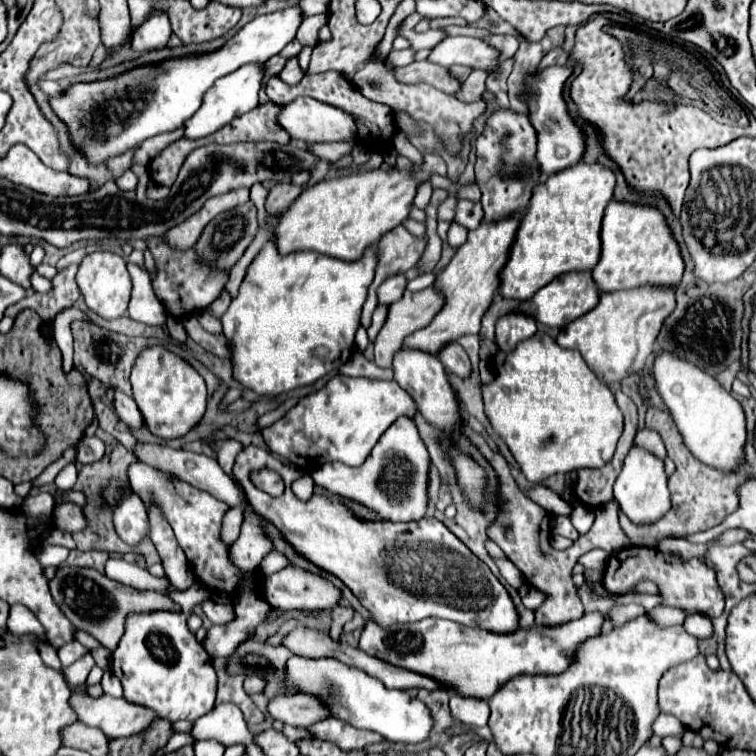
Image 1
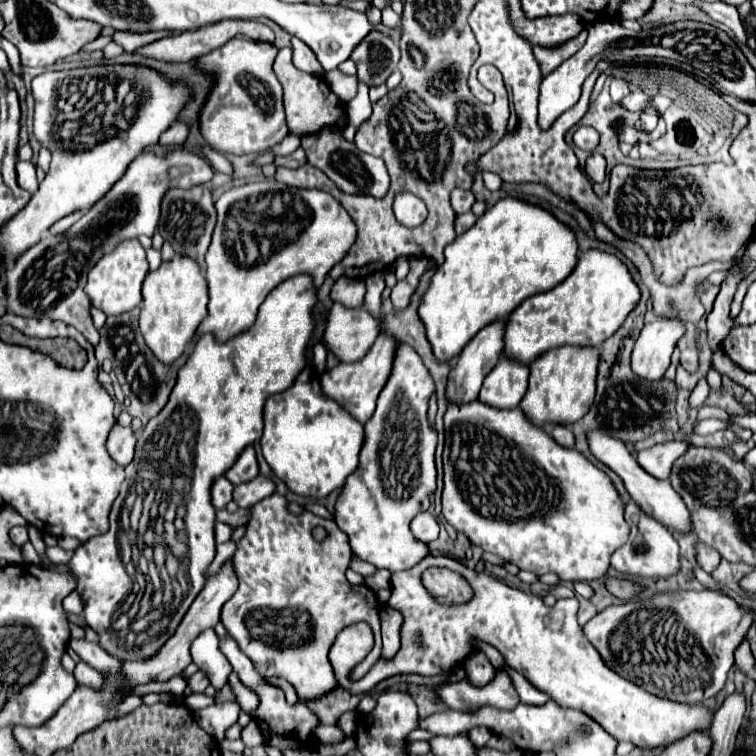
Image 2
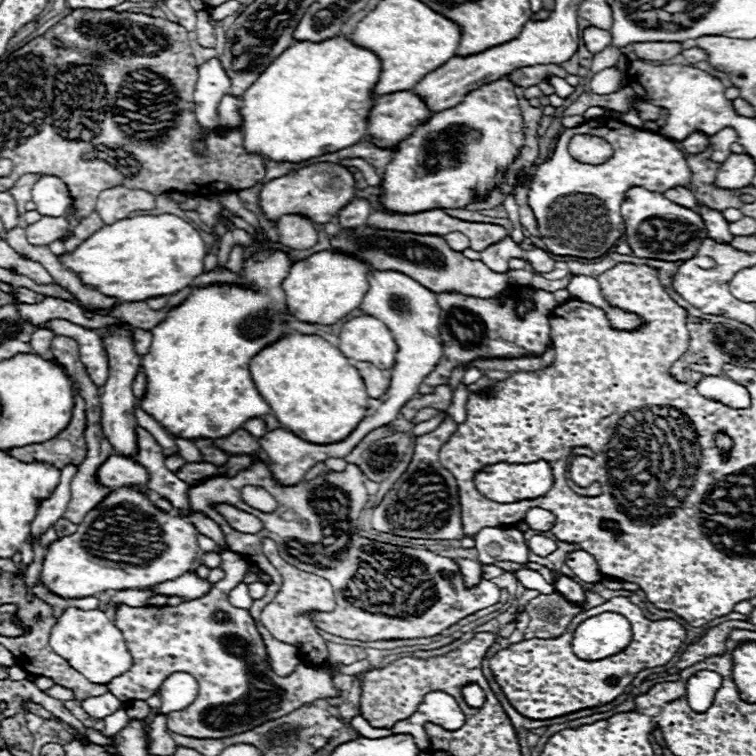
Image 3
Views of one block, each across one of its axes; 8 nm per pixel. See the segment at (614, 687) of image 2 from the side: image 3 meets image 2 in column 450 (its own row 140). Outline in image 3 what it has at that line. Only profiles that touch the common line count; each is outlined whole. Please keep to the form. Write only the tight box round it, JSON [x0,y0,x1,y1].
[528,118,692,258]

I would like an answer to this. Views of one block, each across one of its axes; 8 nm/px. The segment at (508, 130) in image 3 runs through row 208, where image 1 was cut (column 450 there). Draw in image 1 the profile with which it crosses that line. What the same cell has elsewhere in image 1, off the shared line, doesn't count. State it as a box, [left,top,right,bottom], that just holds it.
[392,348,460,432]

